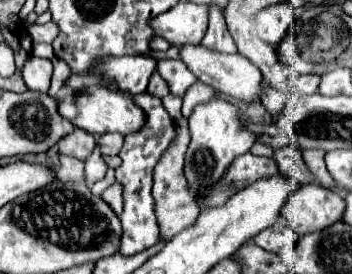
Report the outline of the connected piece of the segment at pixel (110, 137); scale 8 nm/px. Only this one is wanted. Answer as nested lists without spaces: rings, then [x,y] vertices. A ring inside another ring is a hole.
[[[107,132],[107,134],[99,134],[97,136],[97,146],[99,146],[101,154],[115,156],[119,152],[121,144],[123,144],[123,134],[115,134],[115,132],[111,134],[111,132]]]

